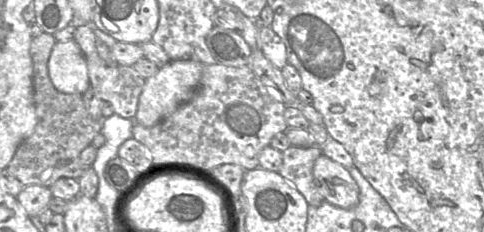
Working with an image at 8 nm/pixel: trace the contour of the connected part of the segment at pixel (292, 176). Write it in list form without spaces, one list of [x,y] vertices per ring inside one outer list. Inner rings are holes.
[[[290,146],[283,152],[283,163],[278,172],[304,196],[311,206],[318,206],[325,201],[313,176],[315,161],[321,155],[323,155],[321,147]]]

